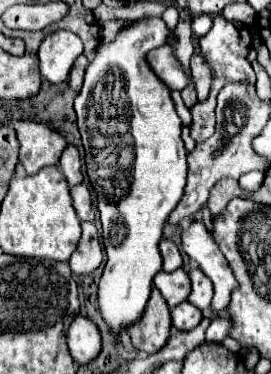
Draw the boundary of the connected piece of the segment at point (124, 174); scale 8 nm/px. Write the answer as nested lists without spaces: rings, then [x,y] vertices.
[[[143,17],[137,21],[131,21],[127,25],[123,25],[123,29],[115,35],[113,43],[101,43],[97,47],[97,53],[93,57],[93,61],[87,65],[85,71],[85,83],[79,91],[79,95],[75,97],[75,113],[77,113],[77,125],[79,125],[79,133],[83,139],[83,147],[85,147],[85,167],[87,167],[87,175],[91,179],[93,191],[97,193],[97,201],[99,201],[99,213],[101,213],[101,223],[103,223],[103,245],[107,251],[107,263],[105,263],[105,271],[99,283],[99,309],[103,313],[103,319],[107,321],[107,325],[113,329],[113,333],[117,333],[121,327],[137,321],[147,305],[149,293],[151,293],[151,285],[153,285],[153,277],[161,271],[161,253],[159,253],[159,239],[161,239],[161,231],[163,231],[163,223],[167,221],[169,213],[175,209],[175,205],[179,203],[179,199],[183,197],[183,189],[185,189],[185,179],[187,179],[187,151],[183,147],[183,139],[181,139],[181,119],[175,111],[175,103],[171,99],[171,89],[167,89],[161,79],[155,75],[155,71],[149,67],[147,63],[147,53],[155,47],[161,47],[165,43],[169,35],[167,25],[163,23],[161,17]]]

